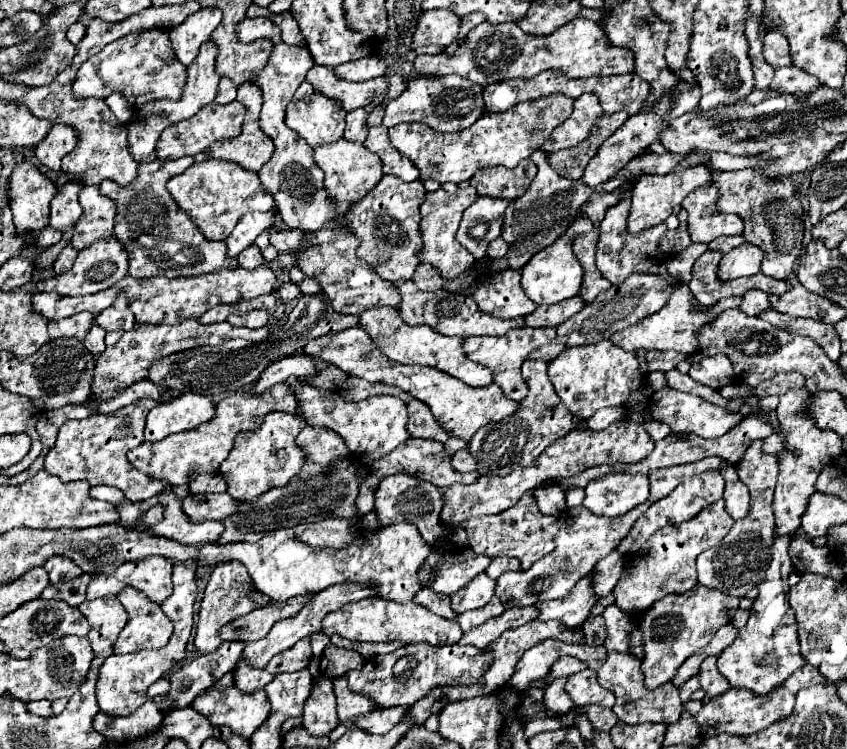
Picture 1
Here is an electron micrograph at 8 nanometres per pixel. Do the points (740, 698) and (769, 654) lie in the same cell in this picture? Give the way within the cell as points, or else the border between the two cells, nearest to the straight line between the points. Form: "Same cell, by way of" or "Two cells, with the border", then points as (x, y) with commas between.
Two cells, with the border (731, 688), (749, 689), (752, 693), (765, 695), (772, 691), (774, 687), (780, 686), (792, 673), (801, 669), (805, 664)

